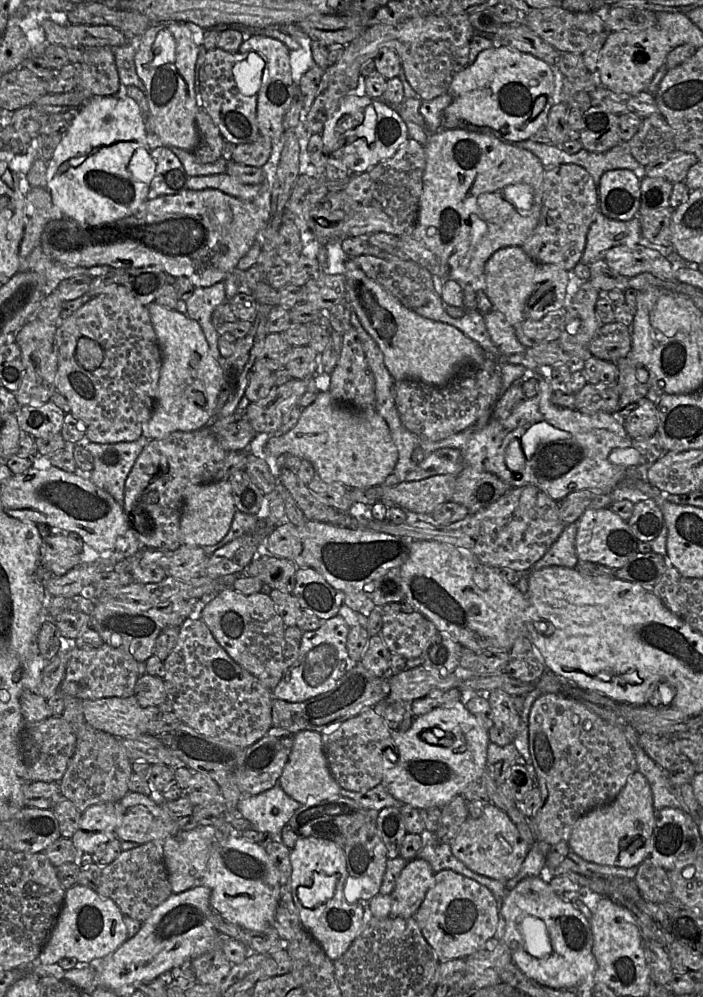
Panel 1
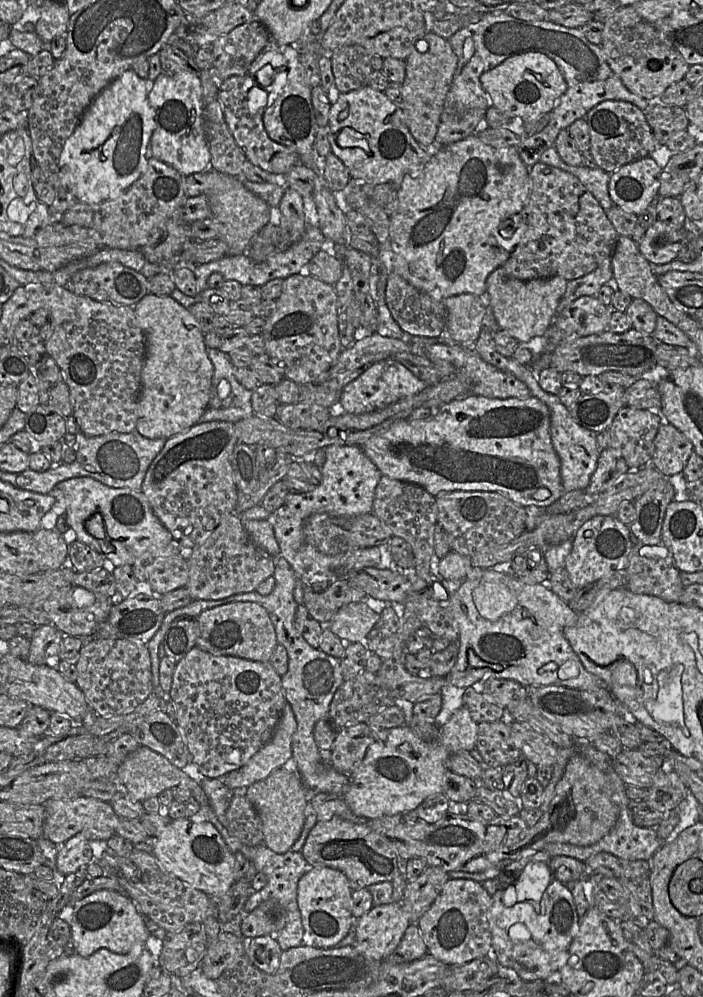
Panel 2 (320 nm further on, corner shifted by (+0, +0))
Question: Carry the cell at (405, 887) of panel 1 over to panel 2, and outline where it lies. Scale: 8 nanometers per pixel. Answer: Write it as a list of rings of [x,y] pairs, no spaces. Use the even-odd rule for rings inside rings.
[[[402,903],[373,906],[355,921],[355,946],[367,958],[383,961],[400,944],[412,923]]]

